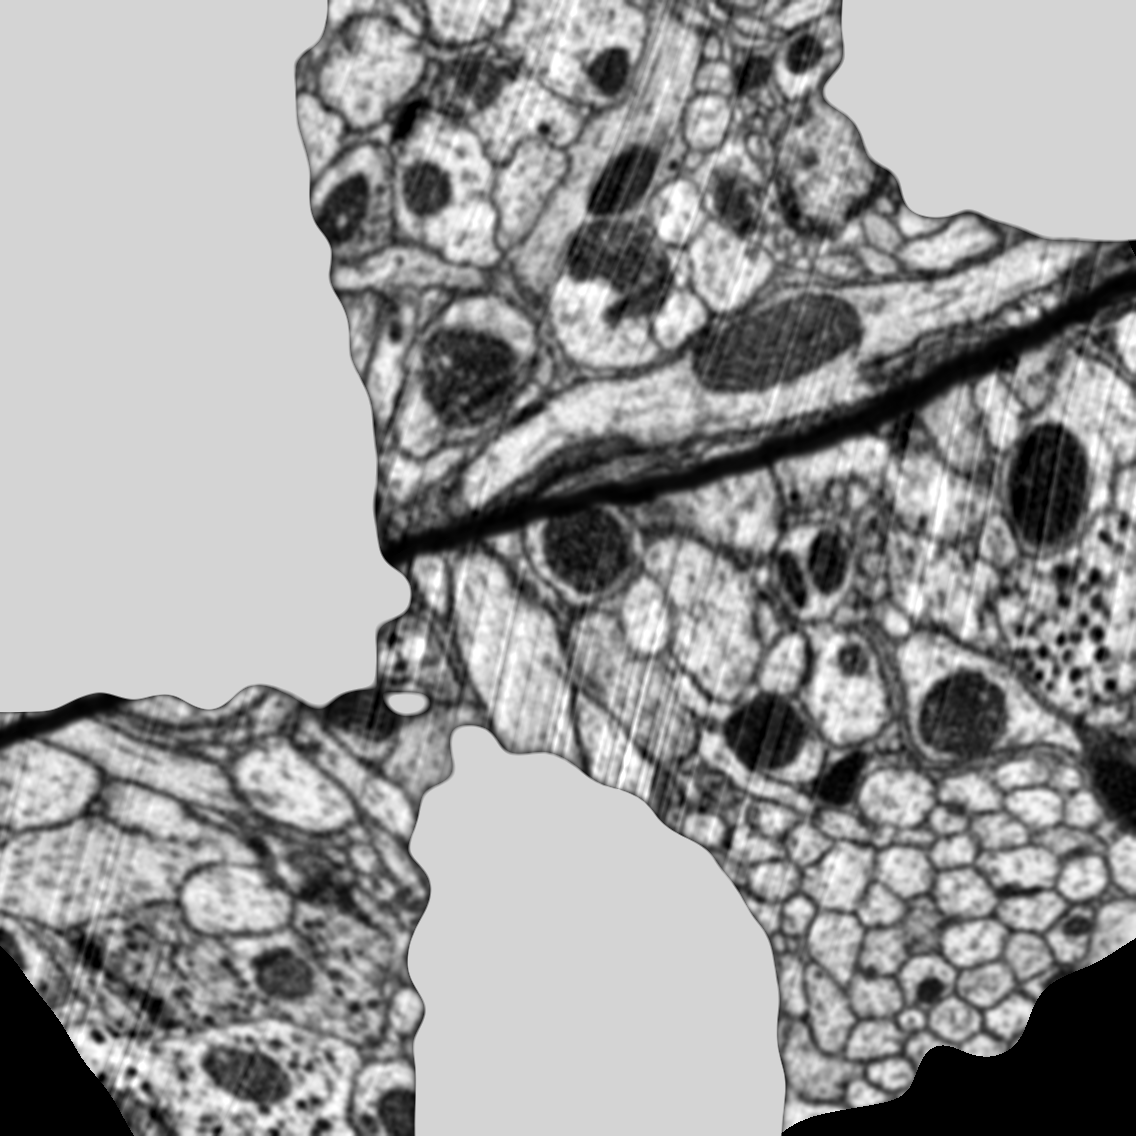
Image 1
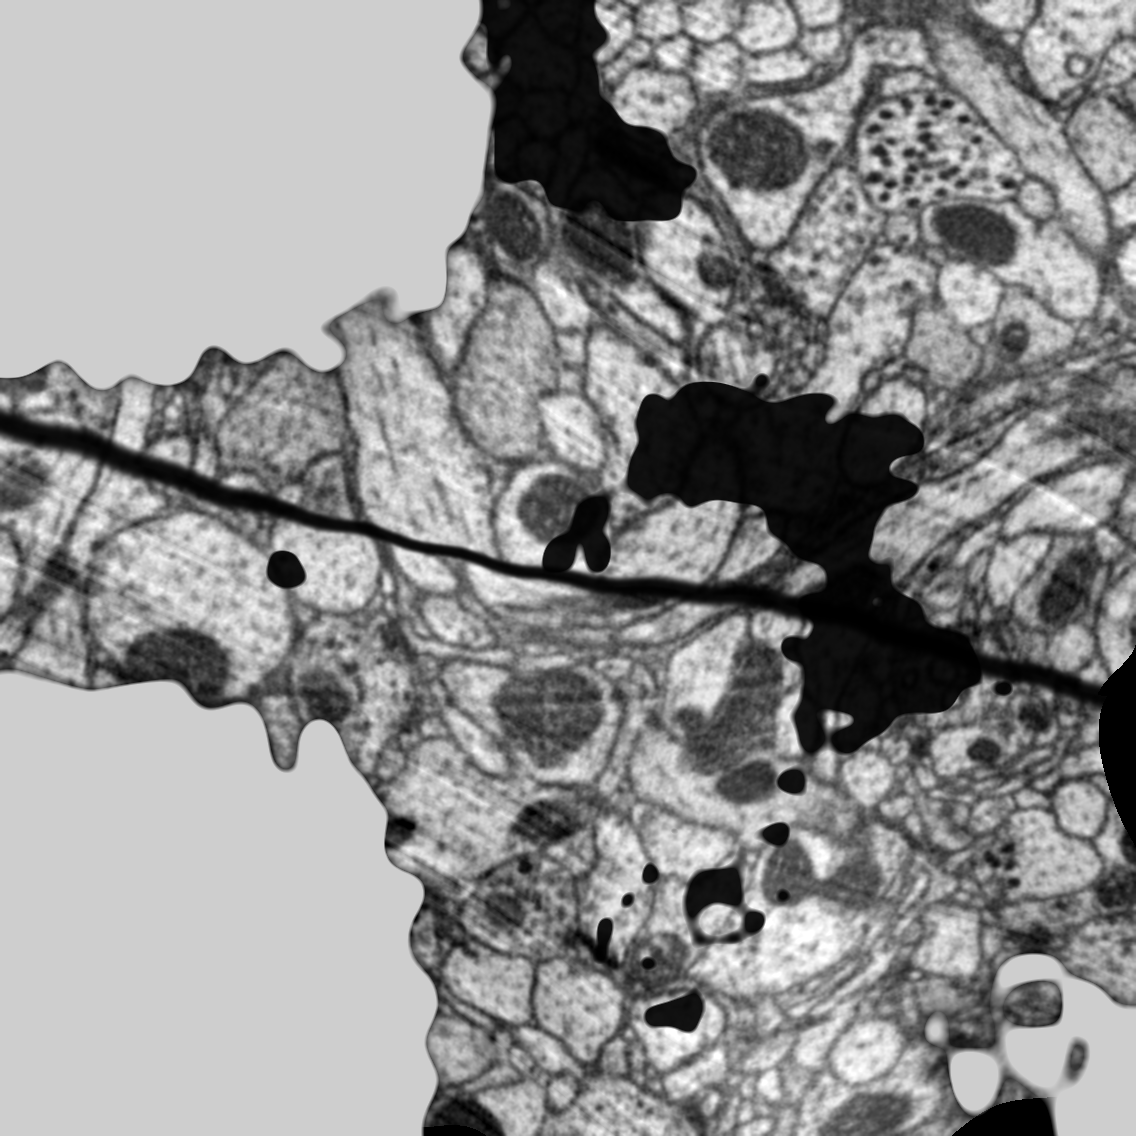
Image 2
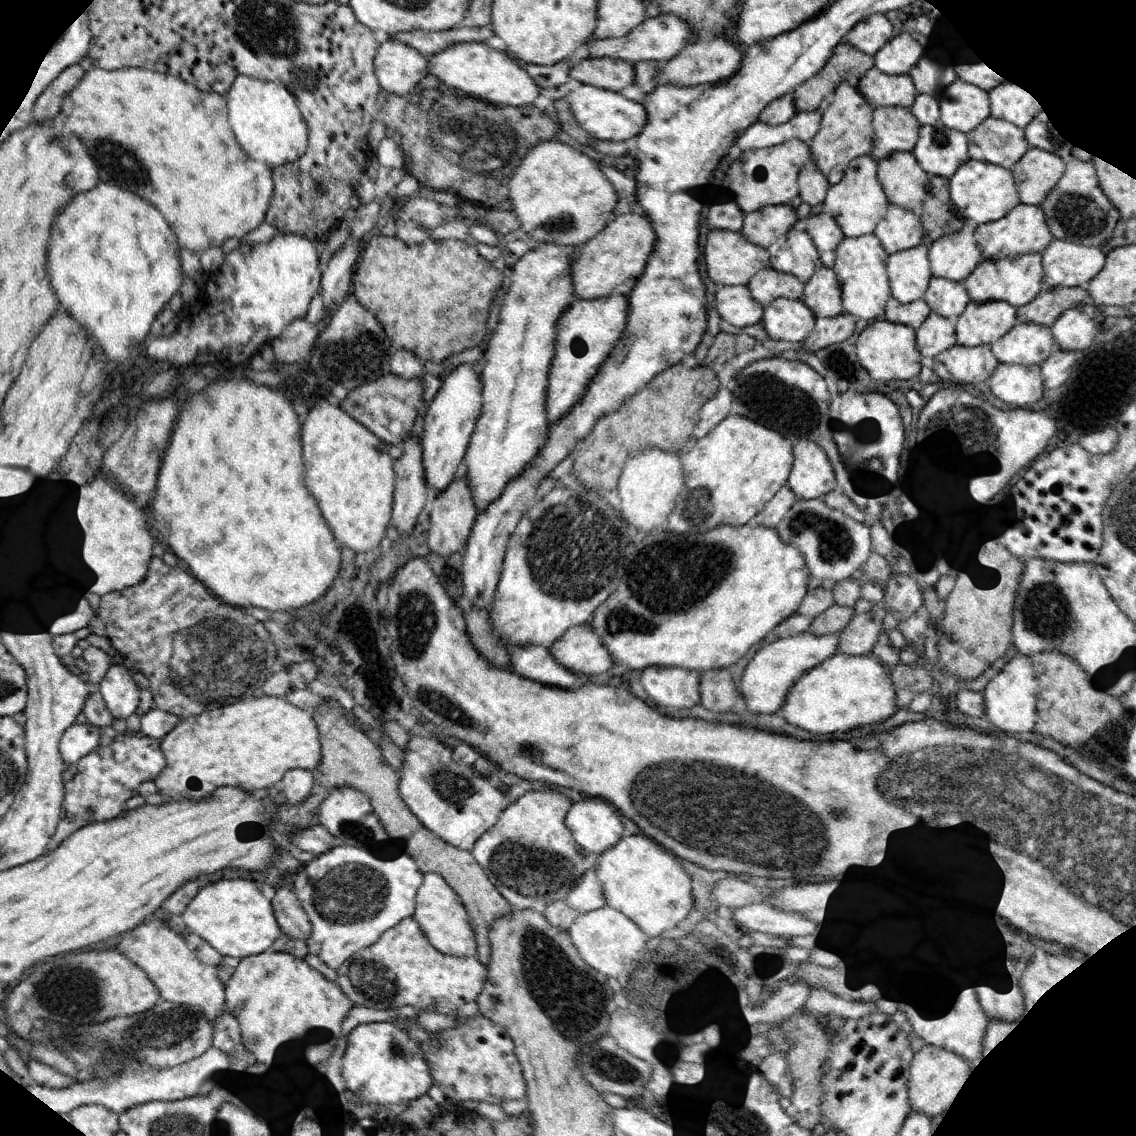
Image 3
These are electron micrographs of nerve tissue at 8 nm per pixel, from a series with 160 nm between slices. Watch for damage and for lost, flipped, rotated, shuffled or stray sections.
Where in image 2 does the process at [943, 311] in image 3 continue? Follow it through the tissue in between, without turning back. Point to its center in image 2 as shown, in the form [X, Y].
[660, 19]

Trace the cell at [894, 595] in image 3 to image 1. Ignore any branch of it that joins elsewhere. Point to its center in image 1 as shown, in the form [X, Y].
[931, 583]

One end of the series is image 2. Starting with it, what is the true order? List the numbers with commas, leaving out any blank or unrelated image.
2, 1, 3

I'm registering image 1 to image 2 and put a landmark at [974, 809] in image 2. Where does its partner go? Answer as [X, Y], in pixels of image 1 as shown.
[769, 28]

